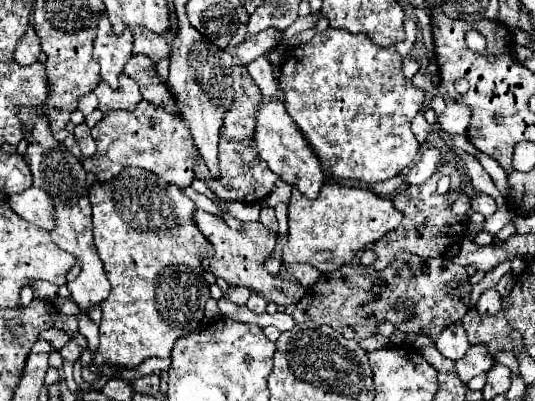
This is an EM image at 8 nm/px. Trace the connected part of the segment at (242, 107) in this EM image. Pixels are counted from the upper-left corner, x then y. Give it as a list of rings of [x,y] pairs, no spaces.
[[[232,66],[232,90],[234,90],[234,98],[224,116],[224,124],[220,130],[220,176],[212,178],[208,166],[204,164],[204,160],[200,156],[196,156],[196,160],[194,160],[194,176],[198,176],[220,200],[262,204],[268,198],[268,194],[272,192],[274,182],[280,180],[280,176],[270,172],[270,168],[264,160],[258,160],[252,166],[248,166],[242,160],[242,152],[248,146],[252,146],[250,136],[254,132],[254,110],[260,100],[260,90],[258,90],[256,82],[250,78],[250,74],[246,72],[246,66]]]

